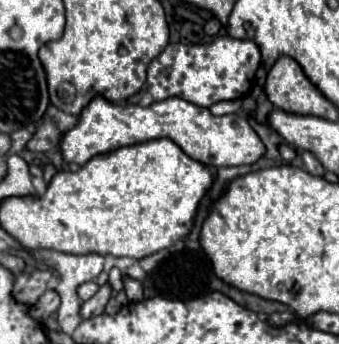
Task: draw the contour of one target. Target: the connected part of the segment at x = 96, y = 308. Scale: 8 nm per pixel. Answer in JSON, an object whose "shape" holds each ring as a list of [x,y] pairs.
{"shape":[[[107,282],[107,284],[103,284],[101,288],[99,288],[99,292],[91,298],[91,300],[87,300],[87,302],[83,302],[83,306],[81,306],[81,318],[91,318],[91,316],[99,316],[99,314],[103,314],[103,308],[105,308],[105,304],[109,302],[109,298],[111,298],[111,284]]]}

